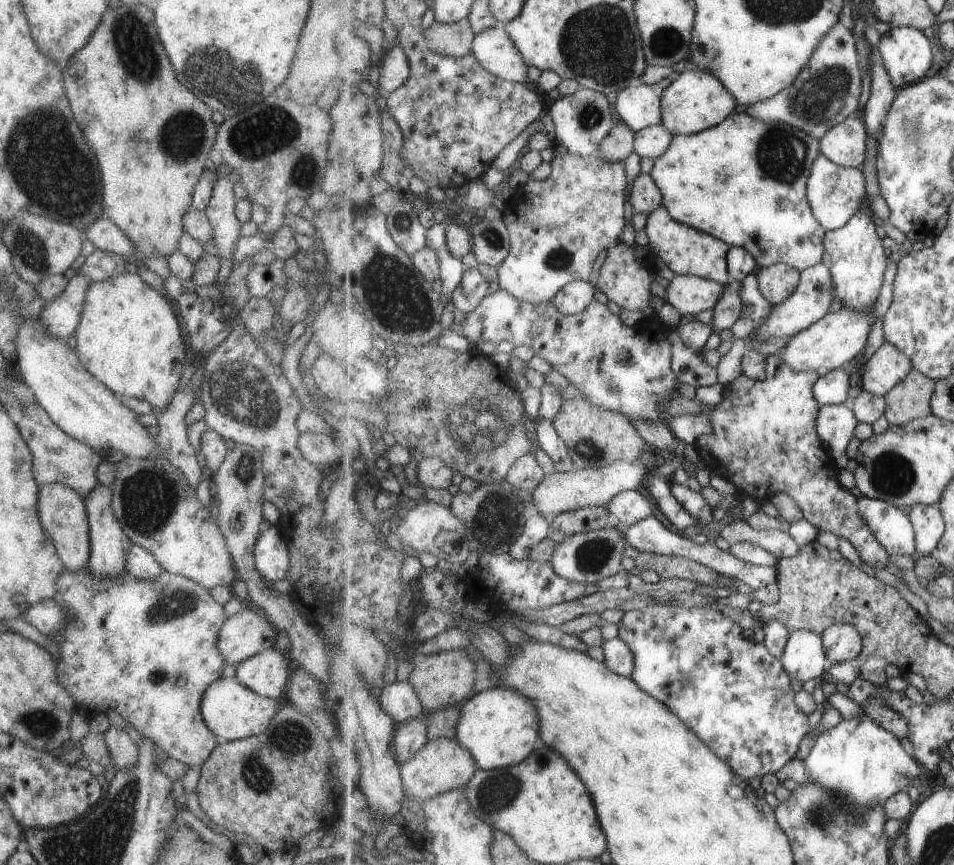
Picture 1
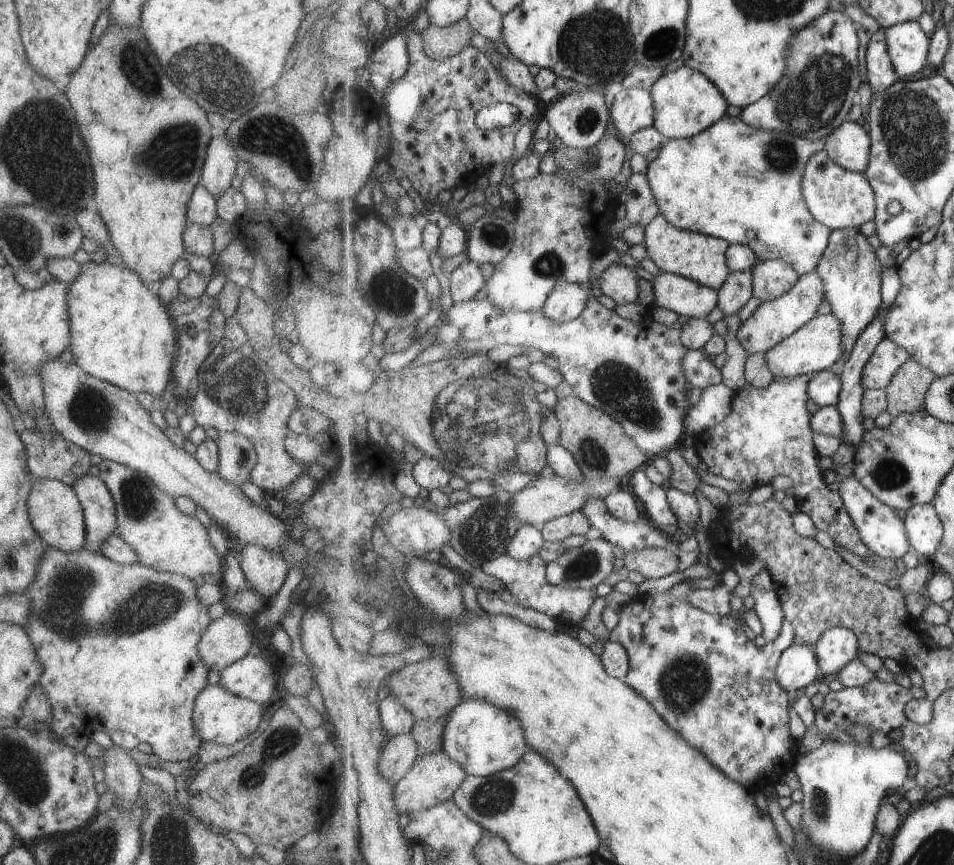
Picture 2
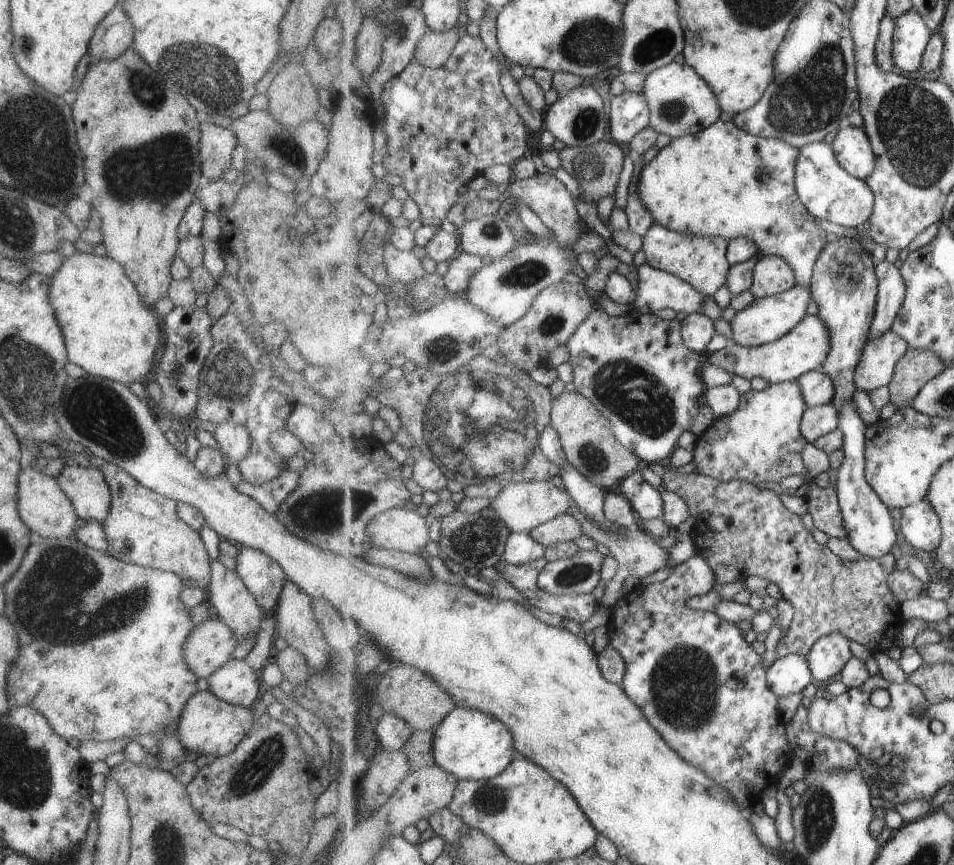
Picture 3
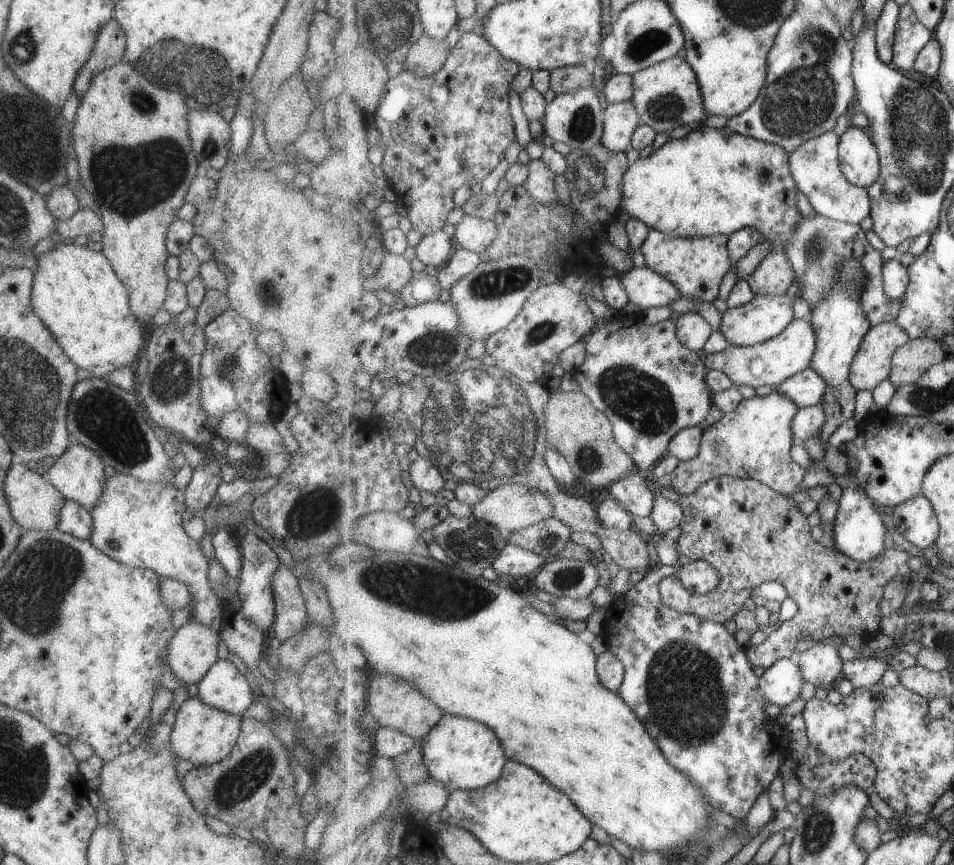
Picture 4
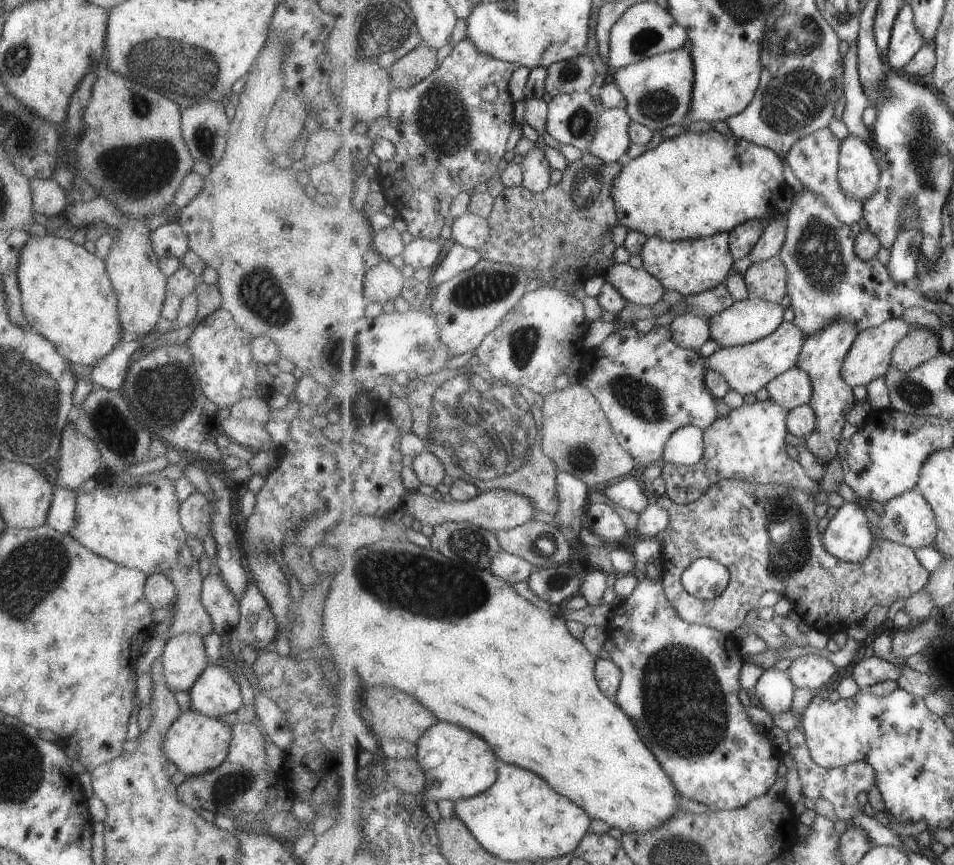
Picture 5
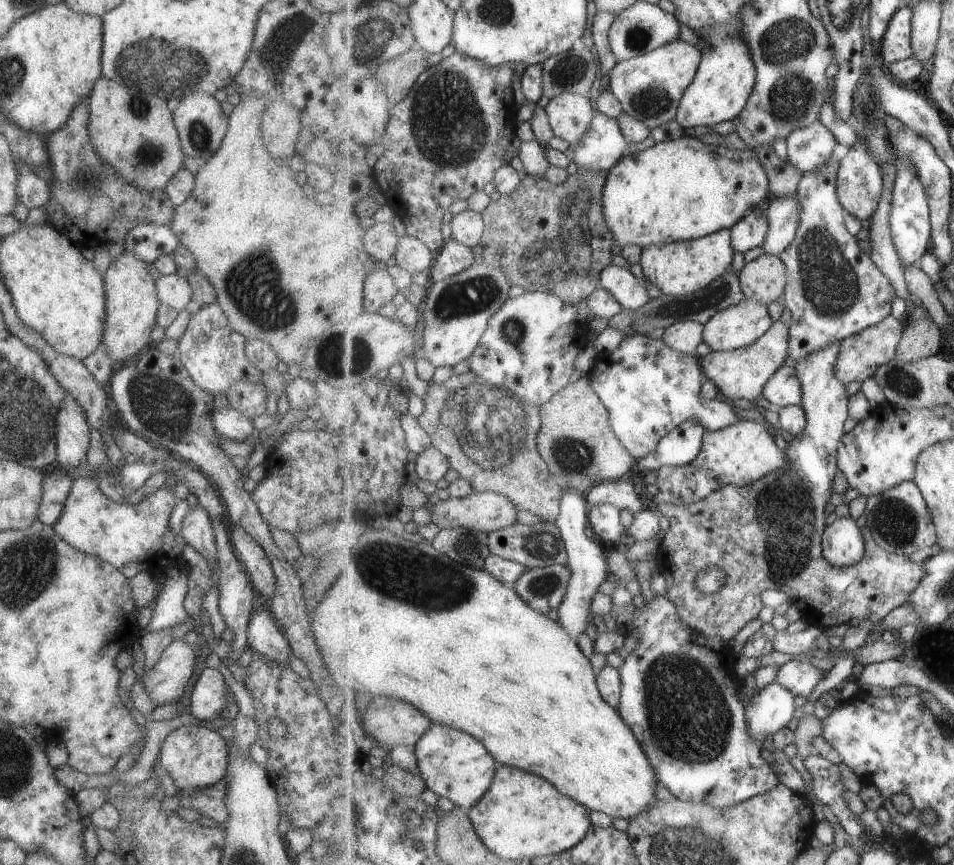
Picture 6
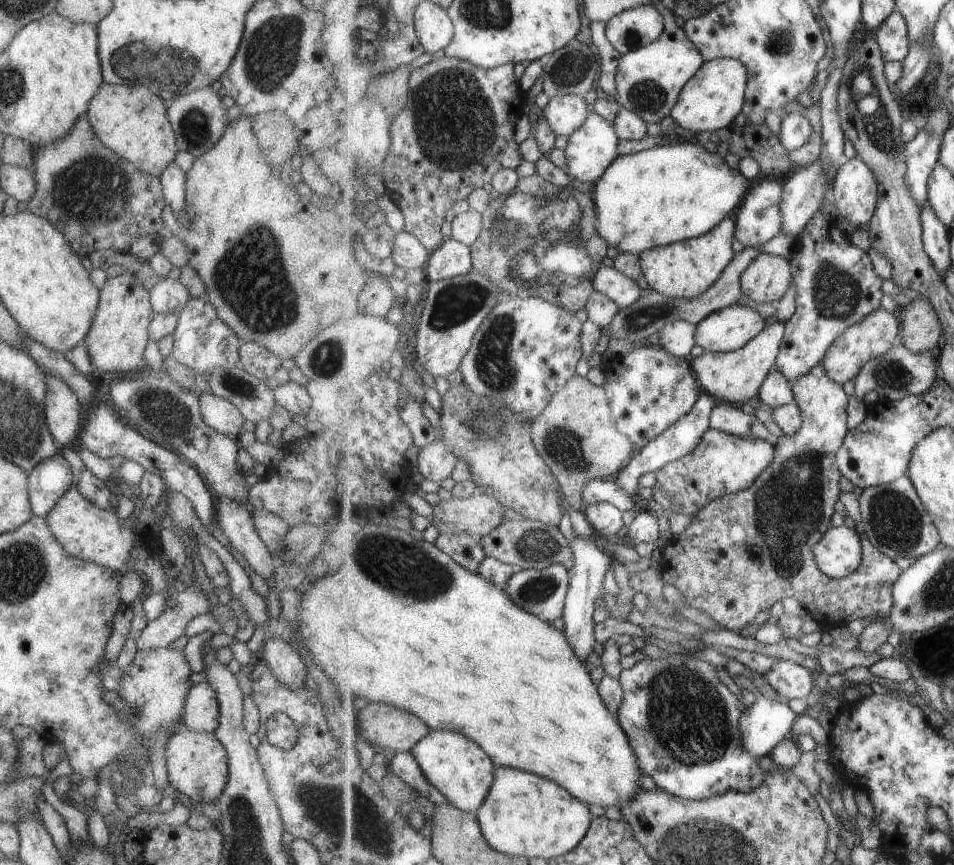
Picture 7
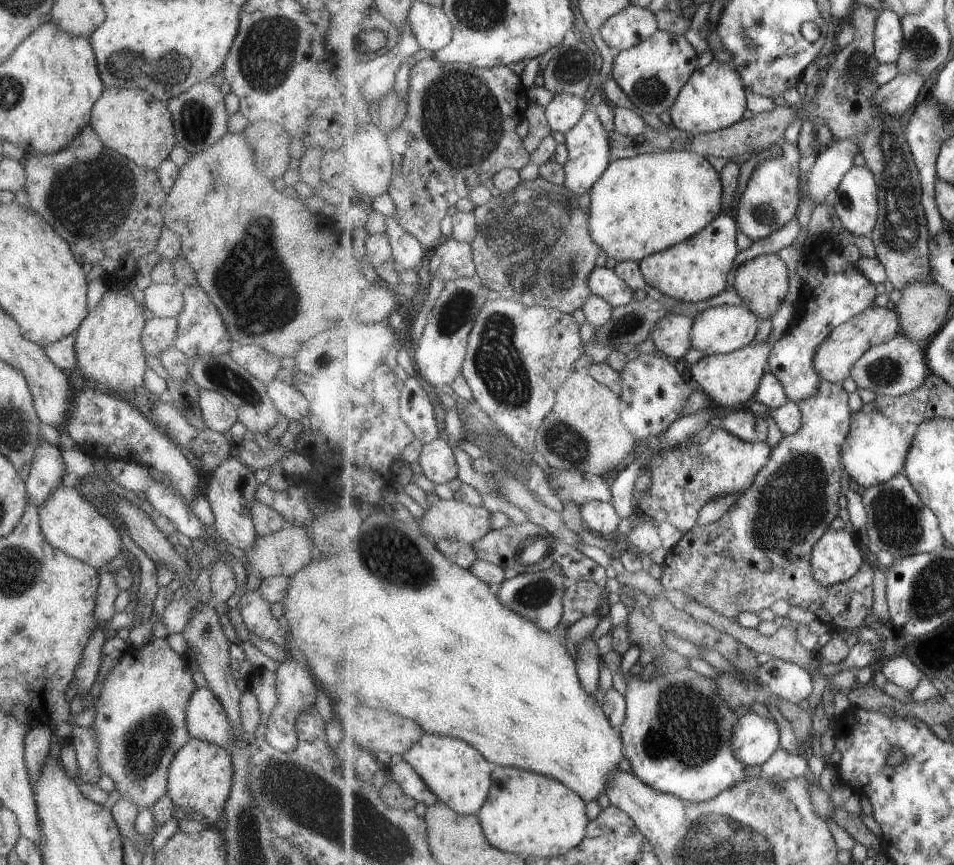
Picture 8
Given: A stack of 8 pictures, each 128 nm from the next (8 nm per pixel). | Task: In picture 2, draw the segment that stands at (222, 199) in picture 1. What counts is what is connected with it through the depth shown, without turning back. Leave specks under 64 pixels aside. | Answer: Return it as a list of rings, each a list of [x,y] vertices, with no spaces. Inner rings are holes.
[[[223,134],[211,136],[205,148],[199,186],[205,188],[214,199],[221,196],[230,186],[237,161],[238,156],[233,146]]]

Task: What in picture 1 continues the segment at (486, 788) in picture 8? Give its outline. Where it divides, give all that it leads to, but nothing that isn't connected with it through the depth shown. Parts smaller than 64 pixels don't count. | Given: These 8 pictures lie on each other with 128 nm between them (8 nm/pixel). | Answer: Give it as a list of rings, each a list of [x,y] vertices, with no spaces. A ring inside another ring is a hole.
[[[496,686],[485,689],[480,693],[473,694],[461,705],[461,713],[457,728],[457,742],[465,746],[473,758],[478,770],[502,769],[506,766],[513,766],[523,762],[537,746],[541,745],[541,716],[531,698],[525,694],[519,694],[517,690],[505,688],[505,686]]]

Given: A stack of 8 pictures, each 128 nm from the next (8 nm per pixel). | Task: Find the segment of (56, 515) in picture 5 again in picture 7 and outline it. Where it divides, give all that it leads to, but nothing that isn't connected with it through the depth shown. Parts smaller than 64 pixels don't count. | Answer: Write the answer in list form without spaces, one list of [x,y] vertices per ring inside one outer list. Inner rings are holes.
[[[58,452],[35,464],[35,466],[27,472],[27,496],[29,496],[32,514],[37,517],[45,518],[53,504],[55,504],[73,484],[72,480],[73,477],[69,463]]]

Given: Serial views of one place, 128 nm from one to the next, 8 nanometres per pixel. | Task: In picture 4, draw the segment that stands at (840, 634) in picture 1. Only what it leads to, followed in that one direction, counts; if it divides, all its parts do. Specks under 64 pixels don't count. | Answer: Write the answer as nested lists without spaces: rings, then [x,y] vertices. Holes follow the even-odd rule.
[[[820,641],[803,652],[798,661],[803,678],[814,687],[824,688],[829,688],[829,685],[839,678],[846,663],[843,662],[837,645],[823,644]]]

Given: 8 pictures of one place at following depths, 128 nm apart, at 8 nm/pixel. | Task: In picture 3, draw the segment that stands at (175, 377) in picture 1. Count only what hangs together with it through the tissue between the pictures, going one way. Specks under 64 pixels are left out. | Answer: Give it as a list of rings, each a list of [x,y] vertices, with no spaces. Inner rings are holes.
[[[75,250],[55,268],[49,276],[47,300],[59,324],[66,348],[66,360],[82,368],[86,374],[129,385],[137,380],[145,382],[151,377],[161,345],[161,321],[154,309],[145,306],[135,292],[131,280],[123,274],[121,265],[112,258]]]

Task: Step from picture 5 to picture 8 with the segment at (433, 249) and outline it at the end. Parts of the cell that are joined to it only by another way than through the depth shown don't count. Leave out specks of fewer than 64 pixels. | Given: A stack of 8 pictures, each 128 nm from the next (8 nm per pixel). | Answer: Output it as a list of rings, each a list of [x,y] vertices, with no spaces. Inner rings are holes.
[[[395,215],[381,219],[378,223],[389,235],[393,247],[392,259],[402,264],[403,269],[416,271],[426,254],[426,248],[421,241],[405,230]]]

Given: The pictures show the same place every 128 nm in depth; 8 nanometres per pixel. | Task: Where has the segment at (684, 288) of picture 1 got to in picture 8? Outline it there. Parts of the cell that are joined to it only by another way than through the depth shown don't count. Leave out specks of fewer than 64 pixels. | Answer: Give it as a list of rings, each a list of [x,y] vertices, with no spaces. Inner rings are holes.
[[[595,267],[588,283],[593,295],[605,298],[615,309],[618,306],[629,304],[635,294],[635,290],[617,274],[616,269]]]

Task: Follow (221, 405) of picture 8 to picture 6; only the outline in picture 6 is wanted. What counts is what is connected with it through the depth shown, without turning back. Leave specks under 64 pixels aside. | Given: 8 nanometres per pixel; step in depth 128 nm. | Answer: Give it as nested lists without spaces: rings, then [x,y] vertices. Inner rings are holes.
[[[229,406],[214,410],[211,414],[213,429],[219,436],[238,442],[251,442],[253,424],[251,419],[242,416]]]

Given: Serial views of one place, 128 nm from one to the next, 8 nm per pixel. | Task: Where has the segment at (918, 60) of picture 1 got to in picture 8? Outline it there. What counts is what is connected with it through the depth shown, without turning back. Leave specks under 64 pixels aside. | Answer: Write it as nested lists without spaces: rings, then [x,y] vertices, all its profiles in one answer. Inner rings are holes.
[[[891,8],[880,12],[876,20],[875,56],[879,64],[897,63],[905,48],[902,18]]]

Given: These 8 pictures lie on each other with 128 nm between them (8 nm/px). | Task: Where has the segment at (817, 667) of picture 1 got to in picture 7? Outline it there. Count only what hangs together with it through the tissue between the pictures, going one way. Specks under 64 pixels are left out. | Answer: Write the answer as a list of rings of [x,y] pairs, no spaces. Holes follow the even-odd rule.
[[[765,694],[758,696],[757,702],[753,706],[746,707],[740,718],[739,734],[742,734],[743,746],[746,746],[755,758],[771,757],[773,750],[791,732],[791,726],[797,716],[798,714],[791,710],[788,699],[783,695],[779,698],[771,698]]]

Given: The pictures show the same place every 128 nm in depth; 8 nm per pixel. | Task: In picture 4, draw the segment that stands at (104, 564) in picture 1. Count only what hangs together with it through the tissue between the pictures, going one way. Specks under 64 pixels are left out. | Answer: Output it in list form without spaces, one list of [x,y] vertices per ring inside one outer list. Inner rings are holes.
[[[68,434],[67,440],[69,440],[69,446],[63,450],[63,454],[60,454],[55,463],[43,469],[42,472],[45,479],[61,494],[64,500],[77,502],[79,506],[83,506],[89,511],[97,504],[99,494],[103,492],[103,484],[105,484],[104,465],[93,450],[79,444],[71,434]]]

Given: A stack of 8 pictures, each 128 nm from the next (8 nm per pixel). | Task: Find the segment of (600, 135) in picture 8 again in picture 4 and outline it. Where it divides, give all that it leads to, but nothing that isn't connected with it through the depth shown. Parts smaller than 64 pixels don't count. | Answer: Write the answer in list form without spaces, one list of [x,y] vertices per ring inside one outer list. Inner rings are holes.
[[[633,101],[609,104],[601,144],[611,152],[627,152],[632,147],[632,136],[639,125],[639,112]]]

